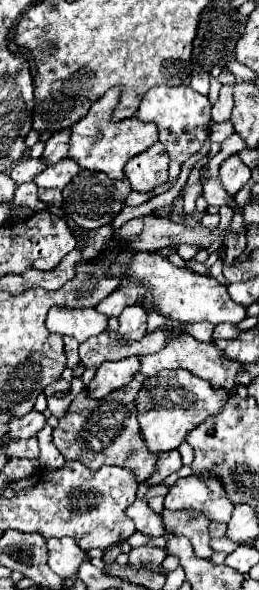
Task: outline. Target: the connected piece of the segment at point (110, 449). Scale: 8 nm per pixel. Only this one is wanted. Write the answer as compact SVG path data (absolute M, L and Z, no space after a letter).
M140 382L130 384L126 390L126 404L122 400L102 398L92 400L84 392L80 392L74 402L70 404L70 410L64 418L60 418L58 426L54 428L54 444L60 450L60 454L66 460L78 460L90 470L98 470L104 464L114 464L128 468L136 474L138 482L144 482L154 472L154 464L158 460L158 454L152 454L146 450L144 440L140 438L140 428L136 420L136 410L132 404L132 398L136 390L140 390Z

